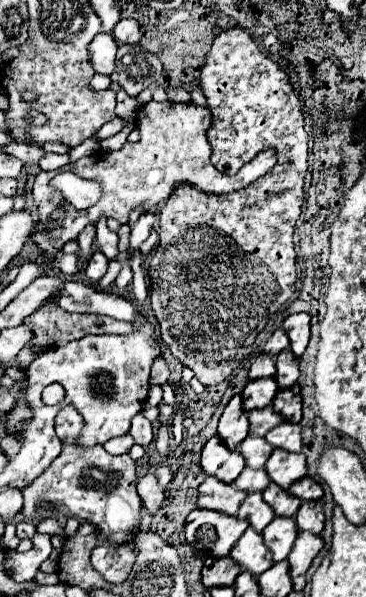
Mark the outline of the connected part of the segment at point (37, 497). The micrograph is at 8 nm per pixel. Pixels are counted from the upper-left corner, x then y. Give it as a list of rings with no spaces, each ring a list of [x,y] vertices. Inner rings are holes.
[[[71,405],[63,407],[55,419],[55,431],[63,441],[63,449],[59,457],[31,485],[27,485],[27,489],[23,489],[25,505],[21,513],[27,519],[41,519],[47,515],[41,513],[45,509],[43,503],[67,507],[69,515],[93,523],[101,537],[105,537],[111,547],[119,549],[139,531],[141,499],[135,489],[135,461],[127,453],[111,455],[103,449],[103,445],[79,445],[81,429],[83,417]]]

